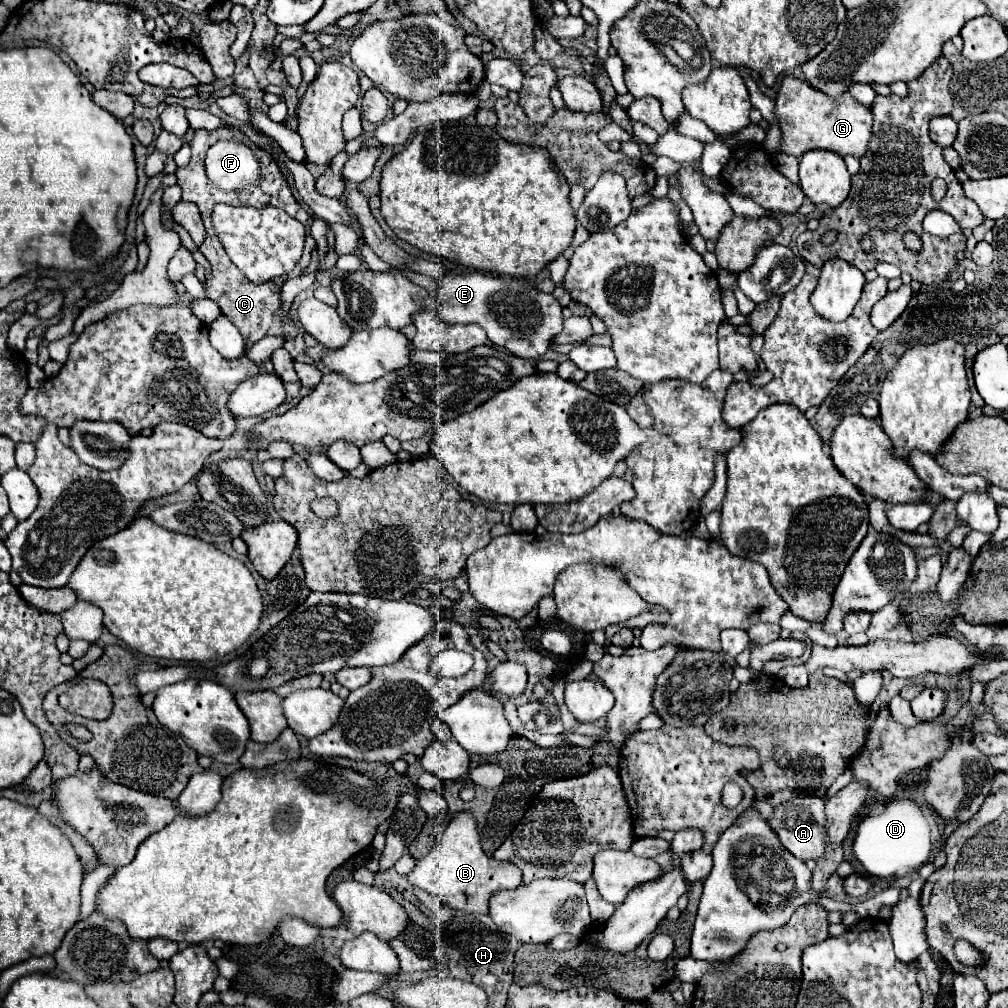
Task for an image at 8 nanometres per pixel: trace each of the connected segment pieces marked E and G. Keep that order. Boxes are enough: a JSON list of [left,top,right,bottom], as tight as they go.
[[424,272,562,358],[776,76,872,158]]

